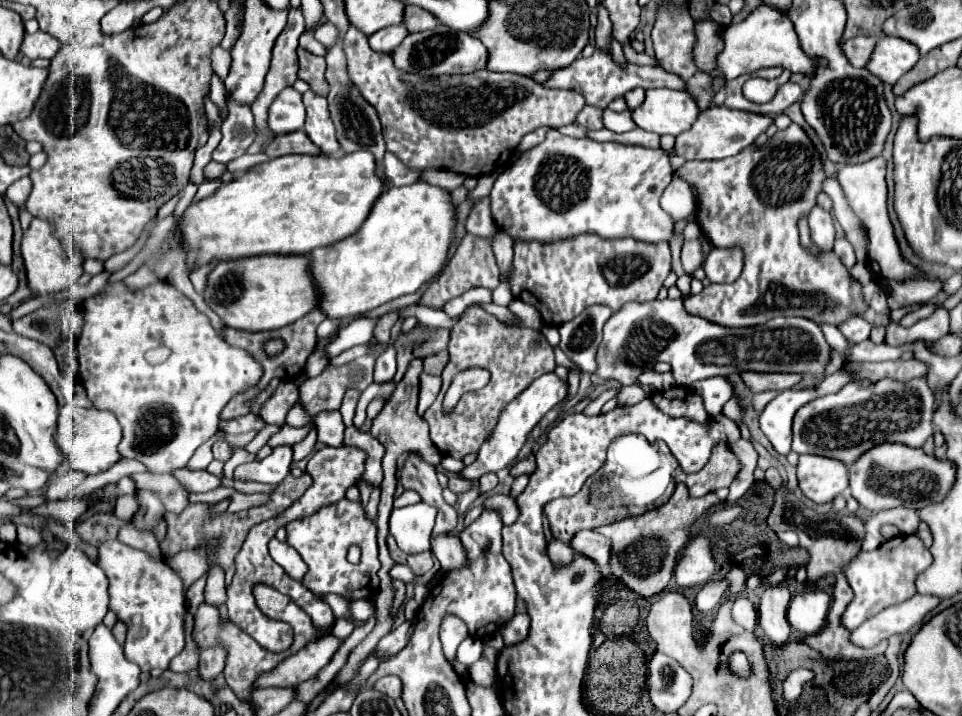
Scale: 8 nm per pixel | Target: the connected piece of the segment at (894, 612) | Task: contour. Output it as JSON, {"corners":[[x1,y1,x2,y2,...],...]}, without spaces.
{"corners":[[914,595,898,605,890,605,854,629,852,643,858,647,874,647,890,635,906,633,912,627,920,625,924,617,940,605,940,601,942,599,934,595]]}

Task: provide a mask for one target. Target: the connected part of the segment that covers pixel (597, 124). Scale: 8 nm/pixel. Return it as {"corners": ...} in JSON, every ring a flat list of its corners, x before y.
{"corners":[[586,105,582,109,582,113,578,113,578,119,576,119,580,125,588,127,588,129,602,129,604,123,602,123,602,111,592,107,592,105]]}

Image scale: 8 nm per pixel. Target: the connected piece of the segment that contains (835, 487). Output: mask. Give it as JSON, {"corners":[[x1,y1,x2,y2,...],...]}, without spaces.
{"corners":[[800,455,798,483,814,503,828,503,848,487,848,467,830,457]]}

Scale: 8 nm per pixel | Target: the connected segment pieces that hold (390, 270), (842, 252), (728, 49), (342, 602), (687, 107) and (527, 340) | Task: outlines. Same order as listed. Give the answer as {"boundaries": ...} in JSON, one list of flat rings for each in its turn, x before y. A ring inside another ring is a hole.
{"boundaries":[[[418,181,406,187,390,187,386,193,380,195,368,219,354,235,334,245,318,247,310,253,312,257,310,271,316,281,316,287,322,293,320,311,328,319,338,319,344,315,354,317,358,313,370,311,402,295,416,293,422,285,426,285,436,275,440,275,446,265,446,253,450,251,456,239,456,225,458,225,456,209,458,207,452,203,452,195,448,189,430,185,426,181]],[[840,237,834,241,834,253,838,255,838,259,850,269,854,263,856,263,856,257,854,257,854,249,850,245,850,241,846,237]],[[768,5,756,7,740,23,718,25,718,27,724,49,716,55,716,69,722,71,726,79,736,79,742,73,752,73,768,65,772,67,780,65,784,69,790,69,792,73,806,73,806,75,812,75,814,71,814,61,800,49,800,39,796,37,792,21,784,13]],[[326,593,322,599,332,607,332,611,334,611,334,615,336,615,336,619,340,619,340,617,350,617,348,601,346,601,344,597,334,595,334,593]],[[648,89,642,107,632,111,634,123,658,135,680,135,692,127,700,109,692,95,676,89]],[[476,305,468,307,458,325,454,325,448,353,450,363,442,373,442,391,436,397,436,401,426,409,424,419,430,425,430,439,434,441,434,445,440,449,440,453,450,455,454,459,462,459,468,453,478,453,482,441,488,441,488,437,492,435,496,421,504,411,504,405,516,399,526,389,526,385,530,385,536,377,552,373,556,367,554,351,540,331,504,327,494,315,488,315],[468,367,488,369,492,375,490,383,478,391,464,393,456,403,456,407,450,413,444,413,442,401,446,389,452,383,452,377]]]}

